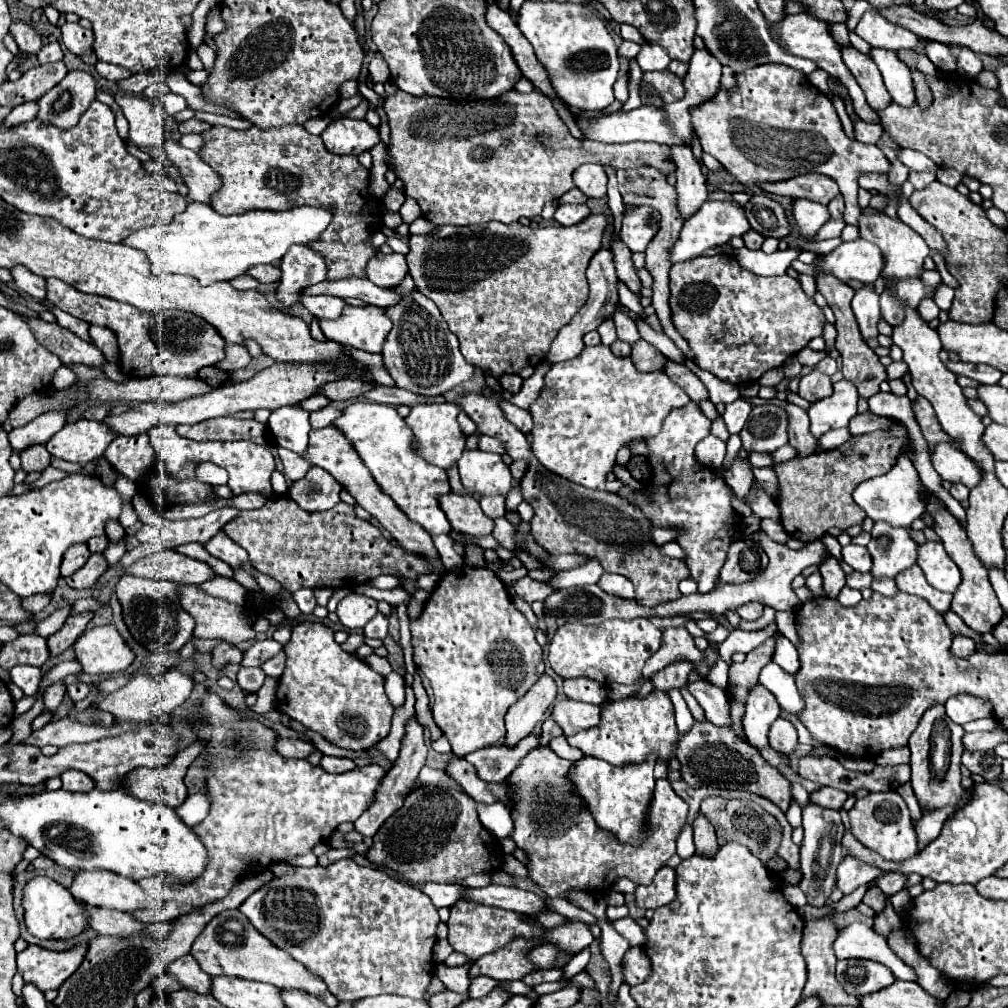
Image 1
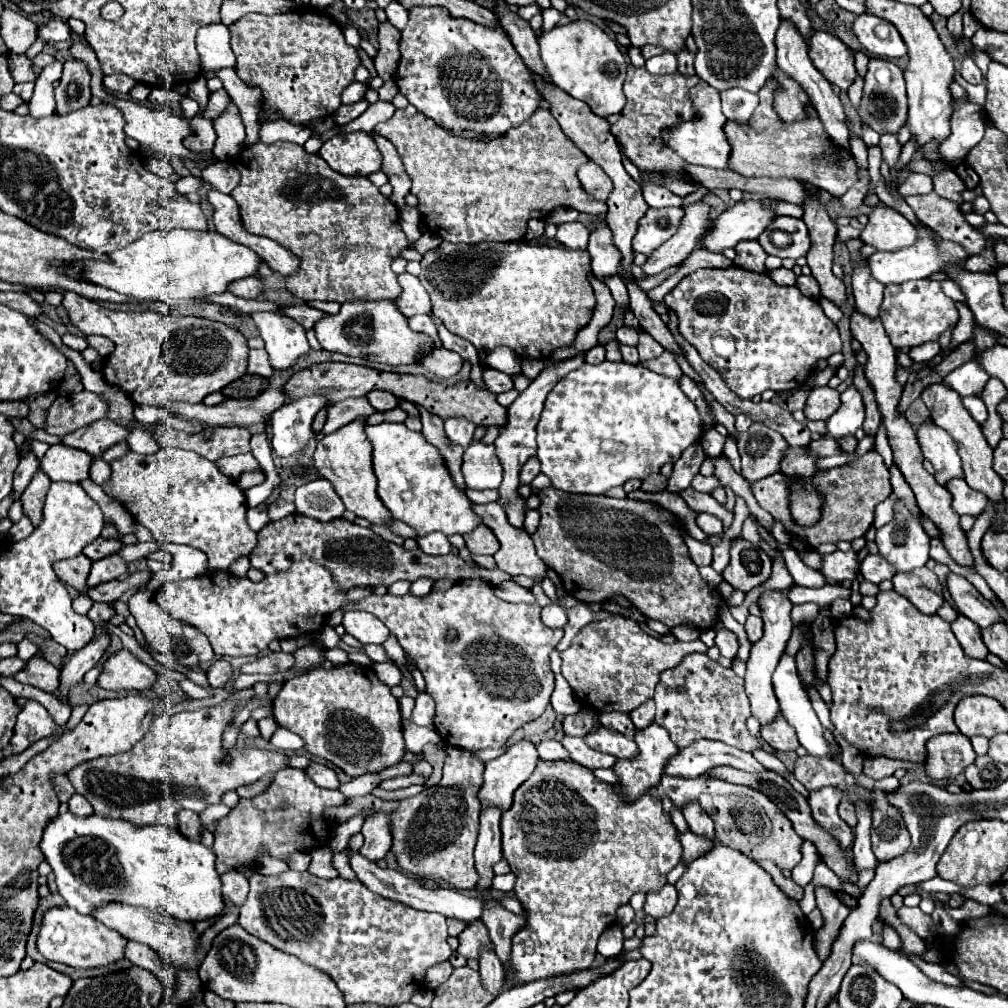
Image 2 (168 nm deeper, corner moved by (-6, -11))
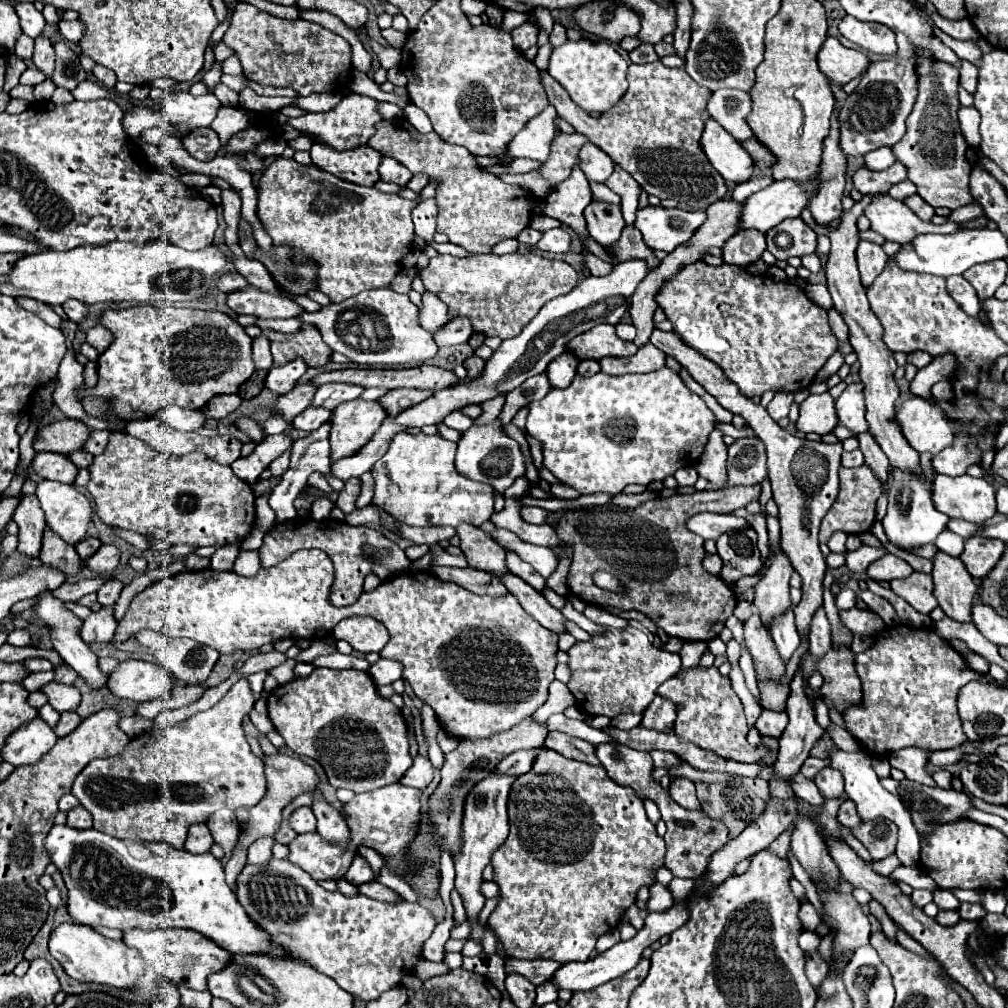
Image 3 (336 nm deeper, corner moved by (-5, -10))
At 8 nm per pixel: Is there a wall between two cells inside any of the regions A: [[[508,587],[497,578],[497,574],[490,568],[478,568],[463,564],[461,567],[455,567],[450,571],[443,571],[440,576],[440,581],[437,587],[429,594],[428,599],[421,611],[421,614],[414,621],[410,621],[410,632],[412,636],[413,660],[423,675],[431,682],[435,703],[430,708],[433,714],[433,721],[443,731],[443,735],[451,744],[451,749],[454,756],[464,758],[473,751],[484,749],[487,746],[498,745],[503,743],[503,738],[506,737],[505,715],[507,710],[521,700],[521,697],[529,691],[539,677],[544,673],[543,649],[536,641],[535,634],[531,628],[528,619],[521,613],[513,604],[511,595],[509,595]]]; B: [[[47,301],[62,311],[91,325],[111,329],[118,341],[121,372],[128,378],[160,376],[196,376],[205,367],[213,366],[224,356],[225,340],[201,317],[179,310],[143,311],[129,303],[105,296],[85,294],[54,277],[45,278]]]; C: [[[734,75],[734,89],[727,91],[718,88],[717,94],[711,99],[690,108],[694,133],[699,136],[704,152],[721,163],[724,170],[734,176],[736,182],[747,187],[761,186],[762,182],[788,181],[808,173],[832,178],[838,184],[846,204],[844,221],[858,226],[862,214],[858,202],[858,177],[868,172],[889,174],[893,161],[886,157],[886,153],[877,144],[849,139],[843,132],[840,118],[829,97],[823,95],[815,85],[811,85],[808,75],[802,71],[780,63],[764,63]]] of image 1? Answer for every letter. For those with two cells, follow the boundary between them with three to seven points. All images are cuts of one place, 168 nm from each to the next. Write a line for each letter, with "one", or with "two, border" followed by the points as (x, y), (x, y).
A: one
B: one
C: one

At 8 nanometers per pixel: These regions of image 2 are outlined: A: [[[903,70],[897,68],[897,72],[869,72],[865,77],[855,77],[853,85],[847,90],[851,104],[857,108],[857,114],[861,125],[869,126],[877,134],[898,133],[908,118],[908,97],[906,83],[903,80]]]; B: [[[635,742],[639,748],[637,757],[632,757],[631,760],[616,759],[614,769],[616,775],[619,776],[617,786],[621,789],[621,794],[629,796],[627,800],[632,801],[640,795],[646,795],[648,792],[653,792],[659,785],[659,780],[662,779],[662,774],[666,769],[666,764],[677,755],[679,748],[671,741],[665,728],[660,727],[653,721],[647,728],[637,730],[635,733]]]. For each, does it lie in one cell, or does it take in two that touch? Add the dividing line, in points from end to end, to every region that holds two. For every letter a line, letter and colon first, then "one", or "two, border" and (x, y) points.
A: two, border (864, 78), (862, 96), (856, 107)
B: one

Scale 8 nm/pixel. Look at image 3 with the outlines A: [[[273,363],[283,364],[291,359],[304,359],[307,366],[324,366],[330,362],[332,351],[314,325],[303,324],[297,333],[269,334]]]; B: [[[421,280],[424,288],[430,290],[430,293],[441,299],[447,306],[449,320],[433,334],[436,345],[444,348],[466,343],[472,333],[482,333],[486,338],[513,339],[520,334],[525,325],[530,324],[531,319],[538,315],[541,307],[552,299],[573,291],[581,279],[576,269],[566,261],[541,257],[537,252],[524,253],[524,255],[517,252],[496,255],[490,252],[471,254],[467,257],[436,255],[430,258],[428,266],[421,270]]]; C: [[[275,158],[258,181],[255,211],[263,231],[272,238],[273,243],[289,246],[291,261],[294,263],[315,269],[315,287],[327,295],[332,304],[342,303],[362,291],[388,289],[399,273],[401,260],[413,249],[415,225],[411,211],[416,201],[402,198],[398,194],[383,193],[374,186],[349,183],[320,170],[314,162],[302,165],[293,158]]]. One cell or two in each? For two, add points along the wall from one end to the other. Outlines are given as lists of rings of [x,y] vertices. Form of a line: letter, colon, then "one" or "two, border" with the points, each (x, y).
A: one
B: two, border (449, 320), (451, 318), (464, 317), (469, 322), (470, 329), (473, 332)
C: one

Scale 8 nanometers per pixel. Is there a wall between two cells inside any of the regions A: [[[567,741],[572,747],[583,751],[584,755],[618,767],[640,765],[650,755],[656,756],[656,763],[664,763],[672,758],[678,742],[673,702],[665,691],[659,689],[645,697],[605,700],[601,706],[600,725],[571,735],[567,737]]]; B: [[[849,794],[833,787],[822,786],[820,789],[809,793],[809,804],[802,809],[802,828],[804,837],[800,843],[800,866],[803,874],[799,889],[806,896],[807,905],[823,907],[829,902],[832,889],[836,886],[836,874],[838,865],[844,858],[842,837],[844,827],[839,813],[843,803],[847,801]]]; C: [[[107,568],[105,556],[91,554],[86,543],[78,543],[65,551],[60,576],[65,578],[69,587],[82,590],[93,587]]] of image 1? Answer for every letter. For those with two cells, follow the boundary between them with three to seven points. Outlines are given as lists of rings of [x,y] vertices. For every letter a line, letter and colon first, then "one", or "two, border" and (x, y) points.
A: one
B: two, border (810, 802), (813, 801), (825, 808), (837, 810)
C: two, border (92, 554), (78, 569), (66, 578)

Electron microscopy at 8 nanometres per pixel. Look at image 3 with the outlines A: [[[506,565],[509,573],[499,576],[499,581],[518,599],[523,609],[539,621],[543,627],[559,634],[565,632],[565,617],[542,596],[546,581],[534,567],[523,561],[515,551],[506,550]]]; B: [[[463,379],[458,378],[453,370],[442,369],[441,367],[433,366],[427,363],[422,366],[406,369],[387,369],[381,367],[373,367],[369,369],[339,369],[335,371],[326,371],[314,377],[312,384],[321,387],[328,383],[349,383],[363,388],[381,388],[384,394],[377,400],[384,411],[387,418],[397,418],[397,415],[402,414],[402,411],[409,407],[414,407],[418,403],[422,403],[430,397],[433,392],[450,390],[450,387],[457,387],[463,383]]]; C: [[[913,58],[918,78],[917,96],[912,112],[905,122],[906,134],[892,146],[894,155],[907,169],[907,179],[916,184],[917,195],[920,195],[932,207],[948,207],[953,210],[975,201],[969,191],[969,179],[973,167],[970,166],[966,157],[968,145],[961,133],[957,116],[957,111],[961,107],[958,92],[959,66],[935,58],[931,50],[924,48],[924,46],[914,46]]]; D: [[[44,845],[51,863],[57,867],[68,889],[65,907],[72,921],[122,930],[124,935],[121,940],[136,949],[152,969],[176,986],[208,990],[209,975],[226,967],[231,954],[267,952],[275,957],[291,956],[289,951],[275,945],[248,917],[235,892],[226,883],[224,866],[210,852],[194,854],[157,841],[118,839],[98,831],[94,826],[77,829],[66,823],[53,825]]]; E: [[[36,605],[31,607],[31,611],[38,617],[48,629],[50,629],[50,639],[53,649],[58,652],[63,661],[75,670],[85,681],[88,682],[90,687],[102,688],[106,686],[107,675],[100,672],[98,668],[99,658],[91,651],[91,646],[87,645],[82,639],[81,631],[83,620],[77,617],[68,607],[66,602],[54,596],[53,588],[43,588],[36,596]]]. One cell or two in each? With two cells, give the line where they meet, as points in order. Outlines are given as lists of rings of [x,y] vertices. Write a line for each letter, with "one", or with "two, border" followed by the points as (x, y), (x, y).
A: two, border (509, 572), (511, 571), (519, 576), (540, 592)
B: two, border (384, 391), (399, 387), (410, 387), (432, 392)
C: one
D: two, border (122, 930), (126, 927), (150, 929), (157, 926), (190, 928), (207, 936), (230, 954)
E: one

